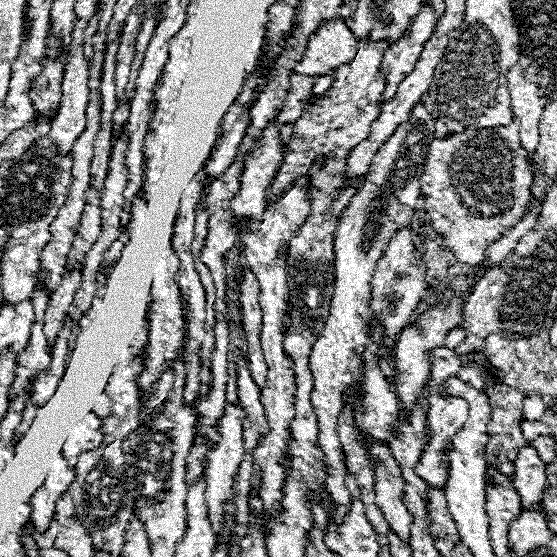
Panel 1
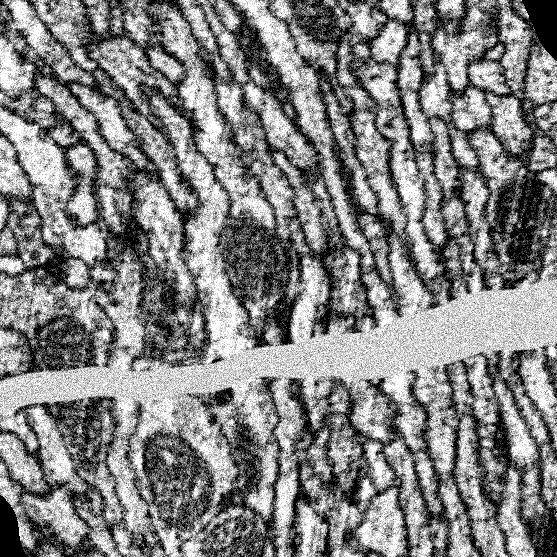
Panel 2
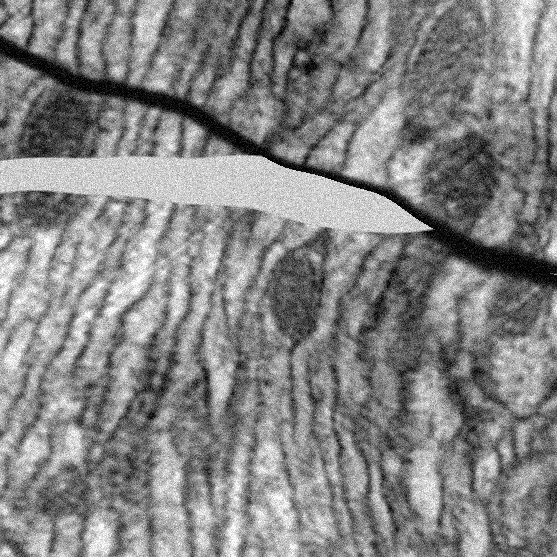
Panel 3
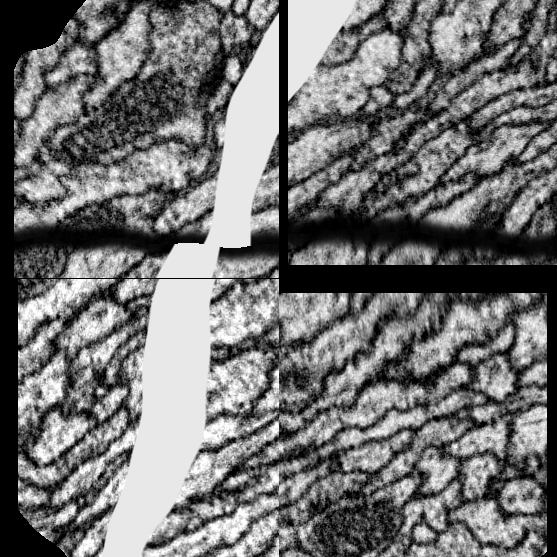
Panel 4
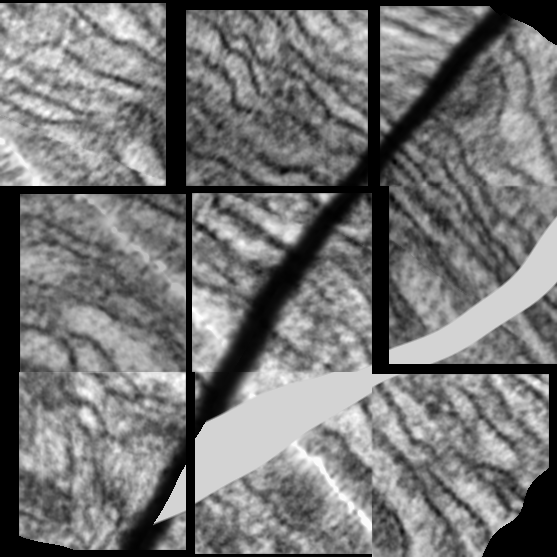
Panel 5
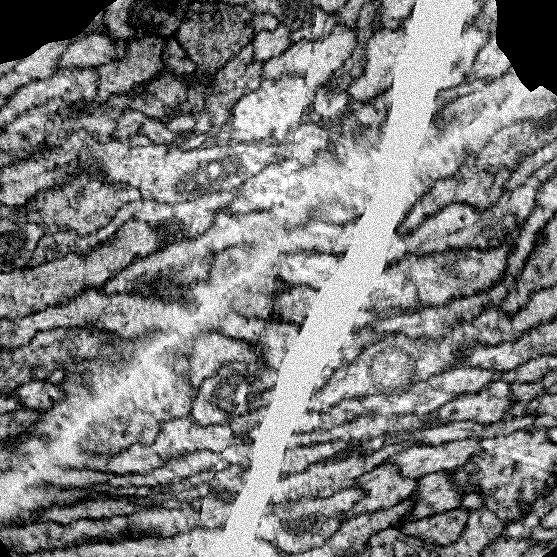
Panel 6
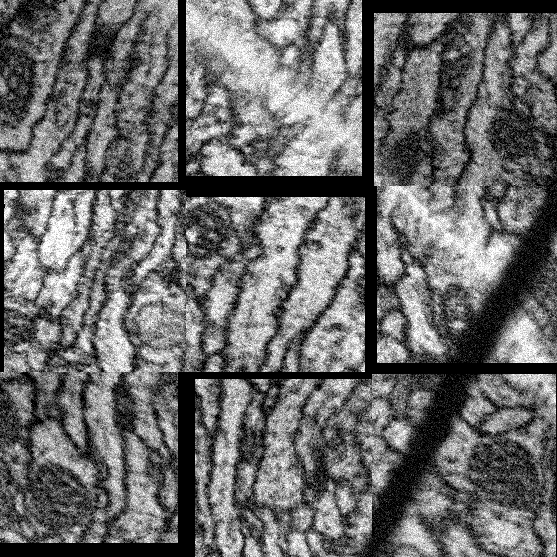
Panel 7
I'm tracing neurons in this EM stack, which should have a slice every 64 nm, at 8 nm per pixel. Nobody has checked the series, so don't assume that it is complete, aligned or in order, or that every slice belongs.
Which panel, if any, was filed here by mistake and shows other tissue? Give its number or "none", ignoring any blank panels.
none

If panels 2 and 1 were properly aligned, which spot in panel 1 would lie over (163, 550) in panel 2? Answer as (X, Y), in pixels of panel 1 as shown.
(523, 123)

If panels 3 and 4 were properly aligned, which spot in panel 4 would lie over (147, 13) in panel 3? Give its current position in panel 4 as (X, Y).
(223, 537)

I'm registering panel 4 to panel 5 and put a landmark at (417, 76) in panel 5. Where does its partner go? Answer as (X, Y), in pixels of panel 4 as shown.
(399, 477)

